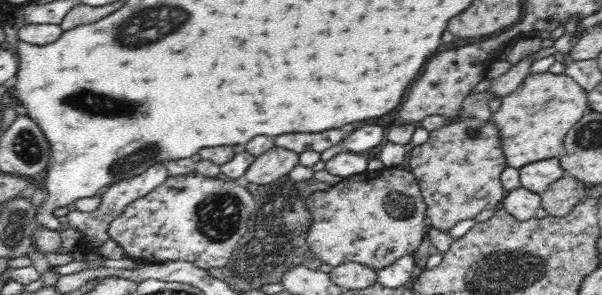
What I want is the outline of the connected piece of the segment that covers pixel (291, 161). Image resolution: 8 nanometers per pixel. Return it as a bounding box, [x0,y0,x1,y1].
[245,148,298,186]

